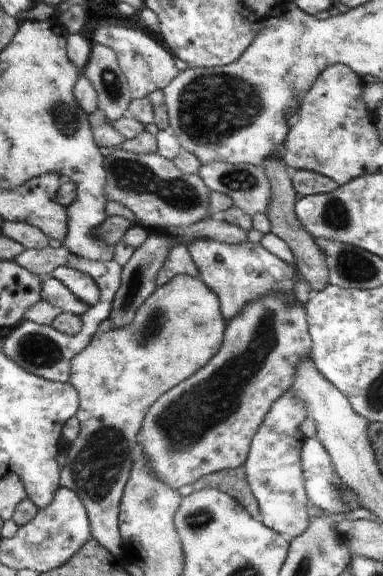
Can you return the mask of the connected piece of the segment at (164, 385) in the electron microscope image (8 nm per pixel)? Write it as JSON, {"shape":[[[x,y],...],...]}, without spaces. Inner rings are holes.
{"shape":[[[177,275],[146,300],[133,323],[122,329],[97,331],[90,346],[71,360],[73,374],[68,382],[78,389],[81,397],[75,417],[81,425],[81,432],[73,443],[66,445],[67,464],[63,466],[61,481],[86,505],[93,538],[114,556],[123,549],[118,512],[132,463],[138,453],[139,434],[148,408],[218,354],[225,338],[226,324],[215,291],[197,277]]]}

